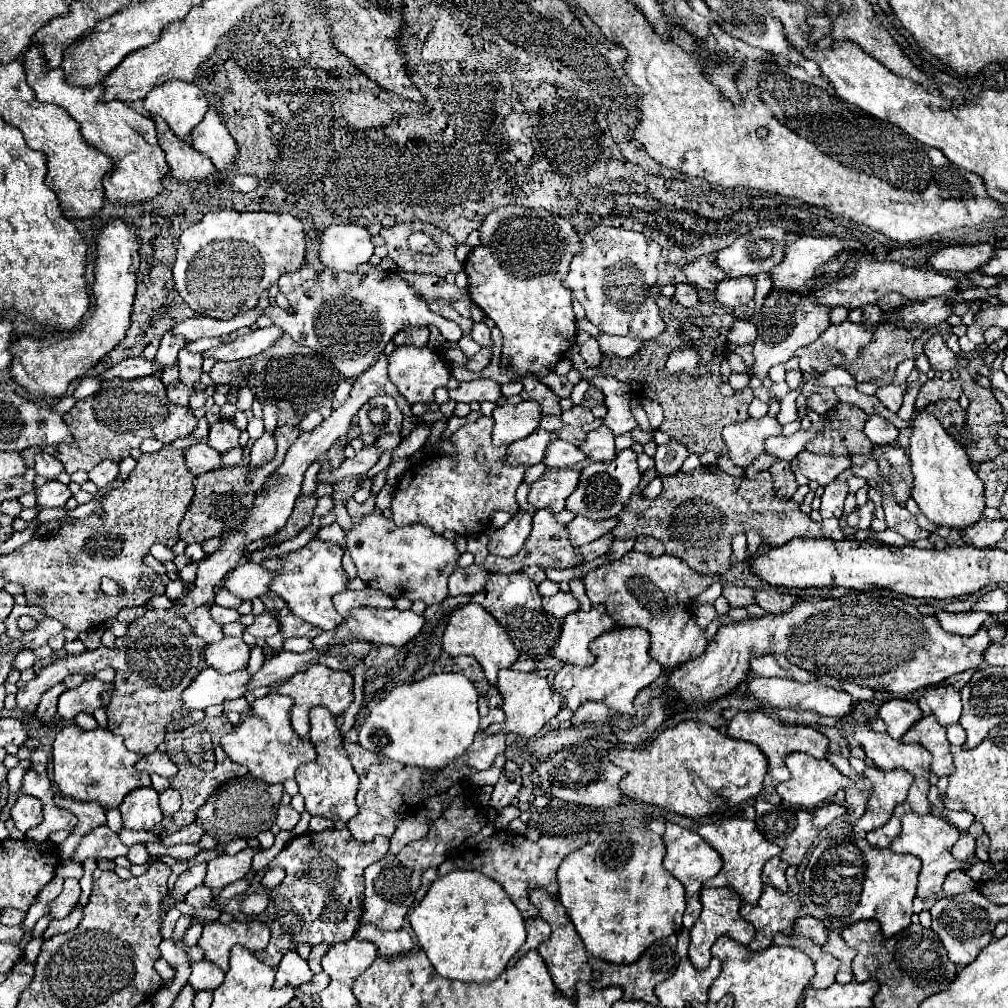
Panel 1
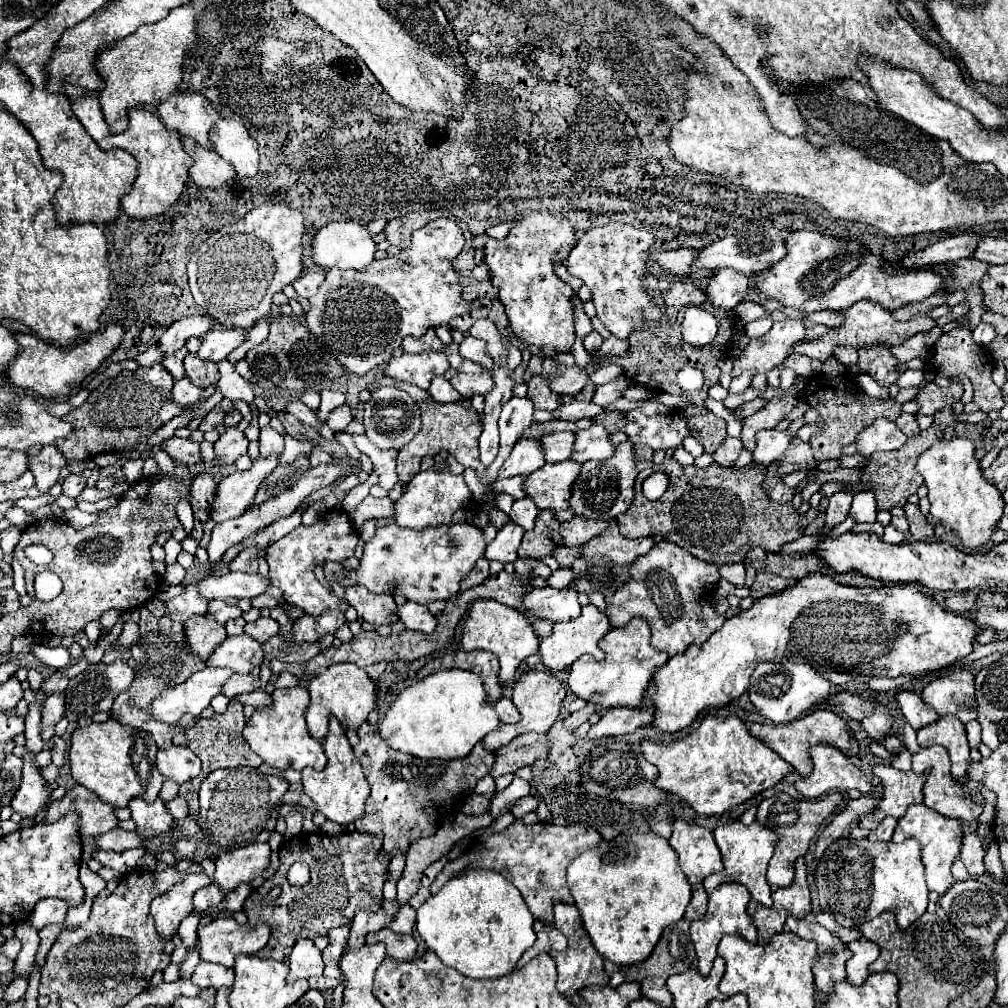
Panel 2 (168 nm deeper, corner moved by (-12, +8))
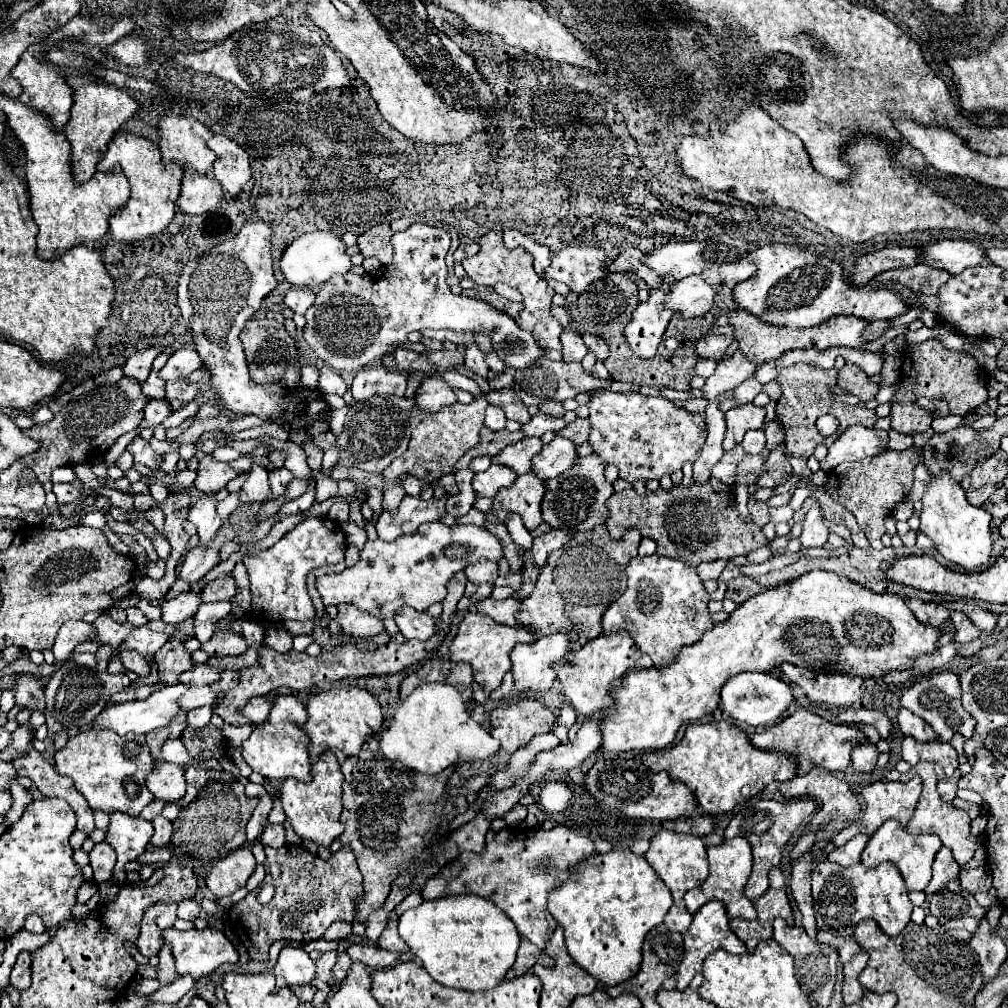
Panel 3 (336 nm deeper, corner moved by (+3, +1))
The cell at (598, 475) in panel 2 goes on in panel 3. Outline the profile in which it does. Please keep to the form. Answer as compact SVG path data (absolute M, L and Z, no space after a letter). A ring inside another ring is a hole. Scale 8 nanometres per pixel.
M593 453L581 457L577 461L577 467L573 467L573 471L565 471L565 475L545 481L547 491L541 503L543 521L555 529L567 529L571 533L589 531L595 525L603 525L609 517L607 499L613 495L613 485L605 479L603 471L605 471L605 461L601 459L601 455Z

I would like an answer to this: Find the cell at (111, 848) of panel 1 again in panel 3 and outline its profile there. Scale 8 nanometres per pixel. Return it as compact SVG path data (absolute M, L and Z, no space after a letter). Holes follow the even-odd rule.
M97 843L93 847L93 851L89 853L91 857L91 867L95 873L95 881L103 883L111 879L111 871L113 871L113 863L115 863L115 851L109 843Z

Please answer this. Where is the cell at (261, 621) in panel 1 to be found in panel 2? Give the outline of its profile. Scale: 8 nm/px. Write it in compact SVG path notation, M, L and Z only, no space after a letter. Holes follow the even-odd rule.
M258 618L256 622L248 622L246 628L244 628L244 632L246 632L248 636L252 636L252 638L254 638L256 642L260 642L260 644L264 644L268 638L276 636L278 630L280 630L280 626L278 626L278 622L272 620L272 618Z

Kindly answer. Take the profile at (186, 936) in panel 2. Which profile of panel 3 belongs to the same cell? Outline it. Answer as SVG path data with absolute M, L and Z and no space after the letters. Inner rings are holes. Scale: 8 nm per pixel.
M163 943L161 951L159 951L159 967L157 967L157 979L161 981L161 985L171 983L177 979L177 971L175 971L175 963L173 963L173 955L171 955L171 945Z

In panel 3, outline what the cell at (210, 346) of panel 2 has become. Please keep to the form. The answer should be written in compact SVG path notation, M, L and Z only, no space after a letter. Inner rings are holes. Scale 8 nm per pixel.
M179 349L169 357L165 367L159 371L159 375L161 375L161 379L169 381L169 379L177 379L177 377L189 377L193 371L197 371L201 367L203 367L203 359L199 357L199 353L195 349Z

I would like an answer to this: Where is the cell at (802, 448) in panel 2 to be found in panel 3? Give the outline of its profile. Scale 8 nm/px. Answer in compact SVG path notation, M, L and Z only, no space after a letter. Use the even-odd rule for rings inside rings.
M747 455L741 463L741 467L737 469L737 483L743 485L755 485L759 475L765 469L765 459L763 455Z

